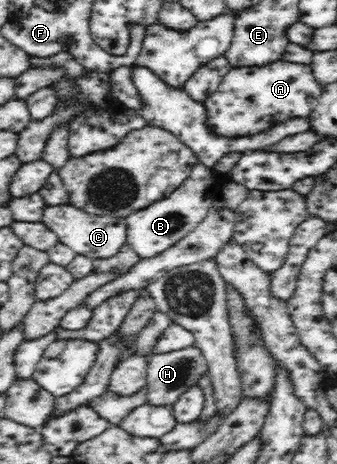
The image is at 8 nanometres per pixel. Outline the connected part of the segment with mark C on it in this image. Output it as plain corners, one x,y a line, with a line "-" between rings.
70,204
47,206
41,222
56,234
60,243
71,248
77,255
82,254
92,259
110,258
118,254
120,248
127,242
124,218
94,216

